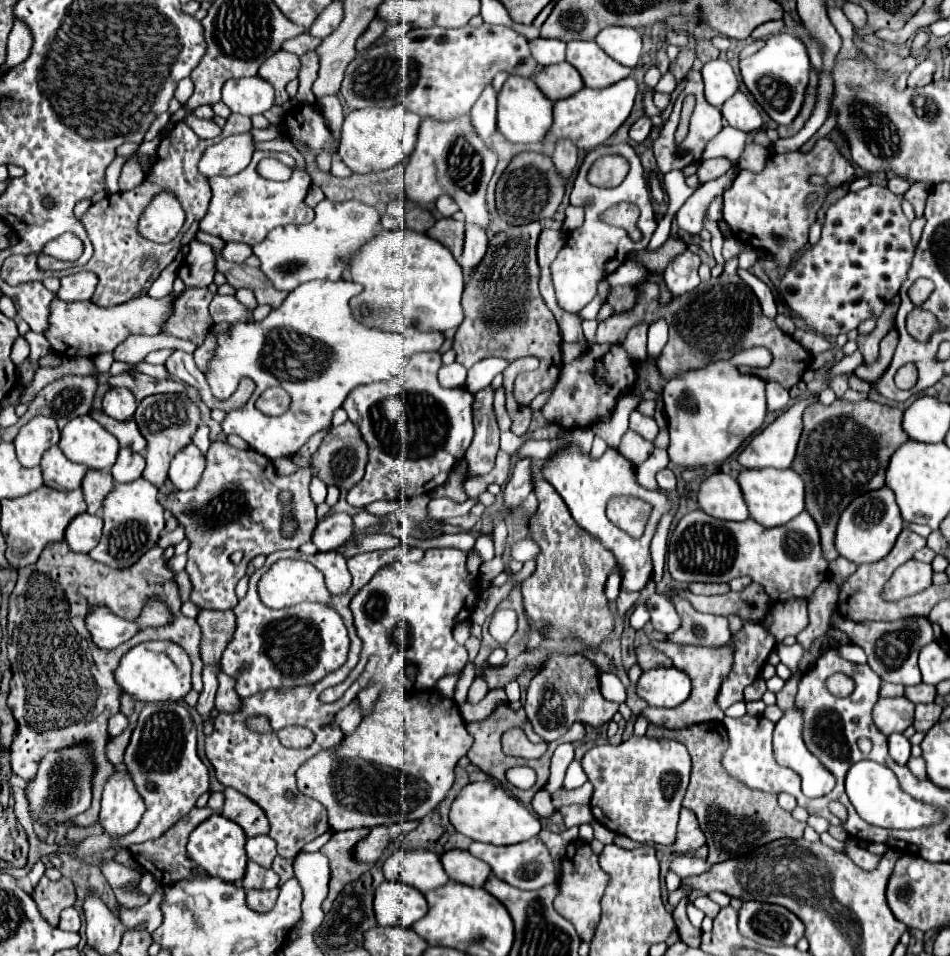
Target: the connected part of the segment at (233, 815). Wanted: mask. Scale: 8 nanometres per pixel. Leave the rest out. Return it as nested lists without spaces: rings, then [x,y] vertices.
[[[230,787],[224,789],[224,795],[226,795],[226,801],[224,801],[222,815],[226,819],[238,823],[248,837],[258,837],[258,835],[270,833],[268,819],[254,801],[250,801],[246,795],[242,795]]]

